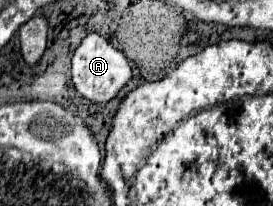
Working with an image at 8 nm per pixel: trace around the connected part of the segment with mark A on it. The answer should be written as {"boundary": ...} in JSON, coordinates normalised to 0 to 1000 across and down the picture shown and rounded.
{"boundary":[[[322,155],[264,272],[264,398],[278,437],[330,495],[396,495],[476,388],[484,340],[462,272],[418,233],[374,165]]]}

